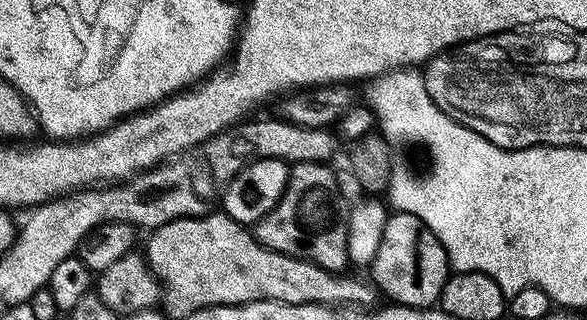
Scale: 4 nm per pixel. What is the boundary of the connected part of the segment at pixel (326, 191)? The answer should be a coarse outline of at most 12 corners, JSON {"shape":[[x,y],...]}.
{"shape":[[293,166],[282,200],[252,232],[290,251],[311,220],[309,260],[351,264],[347,214],[330,167]]}

